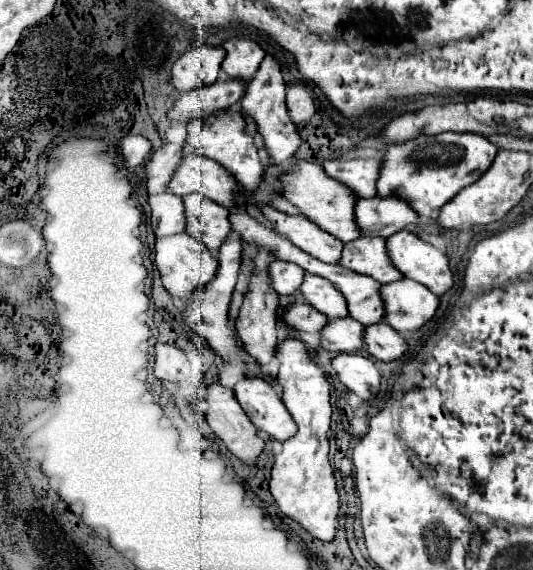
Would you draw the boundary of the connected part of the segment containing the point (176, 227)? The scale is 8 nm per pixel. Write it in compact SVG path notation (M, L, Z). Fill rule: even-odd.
M155 194L149 196L151 206L151 220L157 220L153 230L157 238L165 238L171 234L185 232L185 218L183 218L183 200L177 194Z

